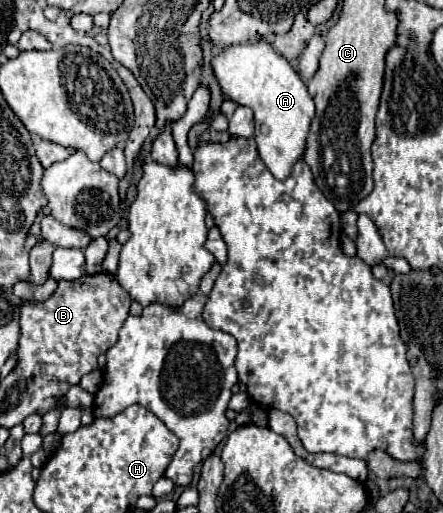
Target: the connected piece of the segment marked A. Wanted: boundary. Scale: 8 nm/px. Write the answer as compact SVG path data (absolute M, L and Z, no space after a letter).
M265 40L227 48L213 60L213 70L225 98L235 100L237 104L249 104L249 108L253 108L255 140L261 160L275 178L285 180L291 174L293 164L303 158L307 134L315 116L315 104L301 76L295 72L289 60L279 56Z

